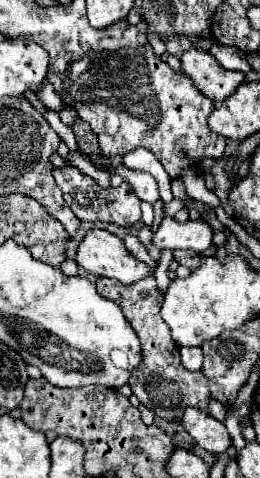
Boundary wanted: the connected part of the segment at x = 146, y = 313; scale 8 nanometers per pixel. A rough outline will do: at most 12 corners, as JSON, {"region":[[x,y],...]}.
{"region":[[153,276],[97,278],[141,342],[129,386],[165,420],[207,412],[207,380],[181,366]]}

